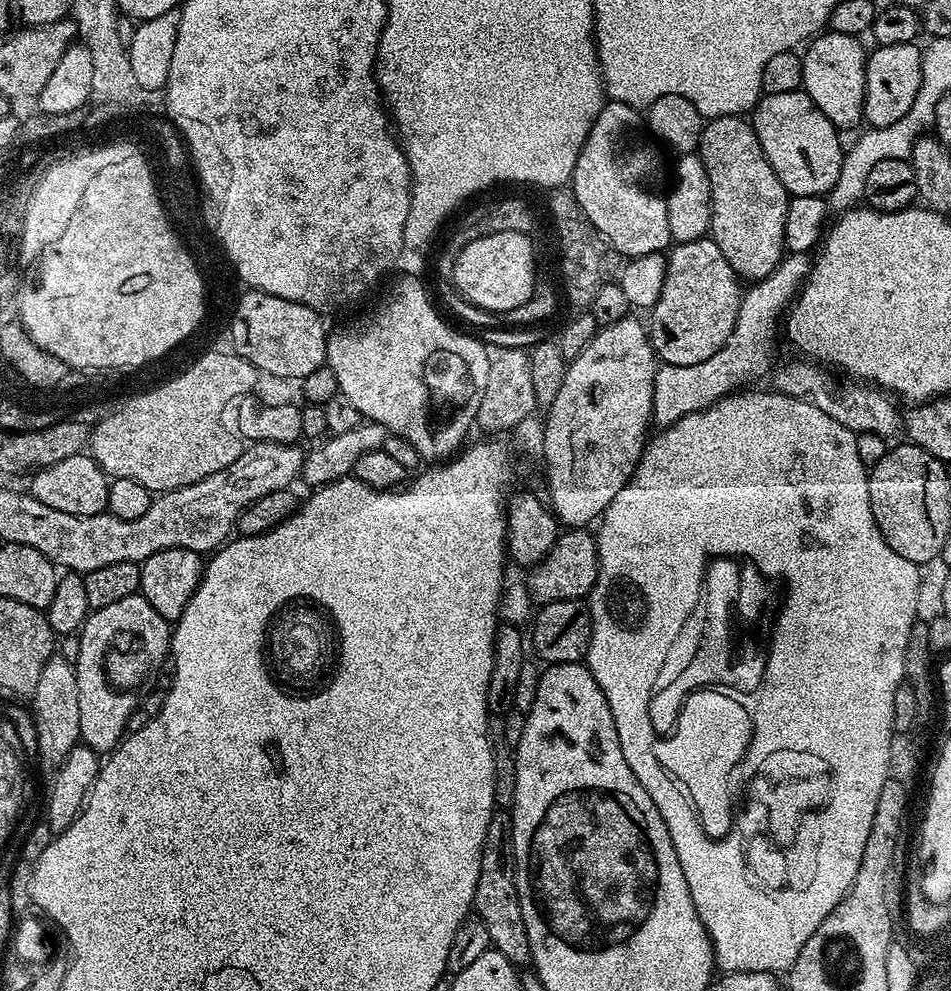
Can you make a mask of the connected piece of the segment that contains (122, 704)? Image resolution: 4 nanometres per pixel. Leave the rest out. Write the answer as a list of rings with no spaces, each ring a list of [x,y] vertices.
[[[137,594],[95,609],[79,631],[81,650],[74,665],[78,678],[80,738],[98,754],[111,753],[129,731],[128,719],[140,705],[140,687],[170,656],[170,624]]]

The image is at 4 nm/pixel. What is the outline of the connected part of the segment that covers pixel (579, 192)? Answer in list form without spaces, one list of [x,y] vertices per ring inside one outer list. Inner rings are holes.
[[[609,99],[604,109],[594,118],[590,134],[578,154],[570,191],[586,218],[608,241],[613,250],[624,258],[663,253],[673,243],[670,234],[670,218],[666,218],[666,199],[656,193],[656,179],[660,176],[660,160],[650,145],[640,137],[642,116],[635,108],[614,99]]]

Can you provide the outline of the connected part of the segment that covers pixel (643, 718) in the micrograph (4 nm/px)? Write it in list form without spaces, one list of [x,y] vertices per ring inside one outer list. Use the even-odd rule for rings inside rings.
[[[737,390],[731,396],[723,396],[718,403],[710,405],[709,408],[703,408],[701,412],[686,414],[680,417],[678,422],[661,427],[659,429],[660,433],[657,436],[655,433],[645,443],[644,453],[640,456],[639,462],[636,463],[636,469],[632,477],[629,478],[628,484],[622,486],[622,490],[618,490],[618,494],[614,494],[614,502],[610,502],[610,506],[599,521],[600,533],[596,532],[594,536],[598,566],[597,580],[594,582],[591,593],[586,600],[588,611],[592,613],[592,641],[588,647],[586,663],[589,670],[594,674],[598,686],[610,706],[610,714],[614,714],[614,730],[618,730],[618,742],[622,746],[622,754],[626,757],[626,763],[630,765],[630,770],[634,770],[634,778],[638,778],[638,782],[642,782],[642,790],[646,790],[646,794],[650,794],[651,800],[654,801],[654,806],[658,806],[658,814],[662,814],[662,822],[666,822],[666,830],[670,830],[670,842],[674,842],[678,862],[682,862],[682,874],[686,874],[686,886],[690,886],[690,898],[694,898],[698,918],[702,922],[704,929],[707,930],[708,937],[712,940],[715,967],[724,974],[729,972],[784,974],[792,967],[797,954],[802,950],[802,946],[806,946],[806,942],[814,934],[814,930],[818,930],[818,926],[822,926],[824,919],[836,909],[838,902],[842,902],[842,898],[851,890],[852,884],[856,881],[858,866],[862,866],[862,850],[866,850],[866,838],[870,838],[870,826],[874,822],[874,810],[878,810],[878,794],[882,794],[882,786],[889,780],[889,768],[894,763],[894,754],[892,757],[894,690],[898,690],[898,686],[905,683],[906,680],[904,659],[906,658],[906,646],[910,638],[910,630],[918,620],[918,616],[916,616],[916,599],[920,596],[921,569],[914,562],[902,558],[902,554],[894,554],[894,550],[890,550],[882,530],[878,530],[878,526],[874,522],[874,510],[870,510],[869,469],[864,467],[862,458],[858,458],[857,433],[851,432],[846,426],[842,426],[842,422],[834,422],[834,418],[830,418],[830,414],[818,410],[818,406],[814,406],[805,400],[799,400],[793,396],[781,396],[775,390],[767,390],[768,392],[748,391],[752,390]],[[764,559],[768,559],[771,566],[776,568],[776,573],[768,572],[767,564],[762,561]],[[758,582],[762,584],[764,594],[757,598],[756,595],[751,595],[749,592],[757,586]],[[778,600],[784,603],[780,610],[778,610]],[[756,679],[765,680],[764,700],[756,700],[759,703],[760,716],[752,714],[750,719],[744,720],[745,713],[738,706],[724,708],[724,722],[718,724],[718,742],[712,742],[712,752],[680,752],[680,754],[664,758],[662,763],[657,761],[657,755],[652,756],[651,735],[654,734],[655,728],[658,728],[656,718],[652,718],[652,704],[664,692],[662,688],[666,688],[666,690],[672,688],[672,686],[680,688],[682,690],[680,708],[696,708],[696,698],[700,694],[714,698],[714,694],[718,690],[734,690],[734,686],[746,688],[754,683]],[[745,757],[752,760],[752,765],[749,768],[743,768],[739,765],[739,762],[744,761]],[[687,802],[696,802],[696,806],[698,806],[698,810],[696,810],[698,814],[694,814],[694,818]]]

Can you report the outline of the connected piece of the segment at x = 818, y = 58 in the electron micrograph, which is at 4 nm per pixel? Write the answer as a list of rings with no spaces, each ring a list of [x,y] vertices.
[[[831,30],[817,35],[807,45],[808,53],[803,53],[804,82],[802,91],[807,94],[830,118],[830,122],[837,130],[852,128],[856,123],[864,120],[864,87],[866,86],[866,66],[868,58],[866,48],[855,36],[838,34]]]

